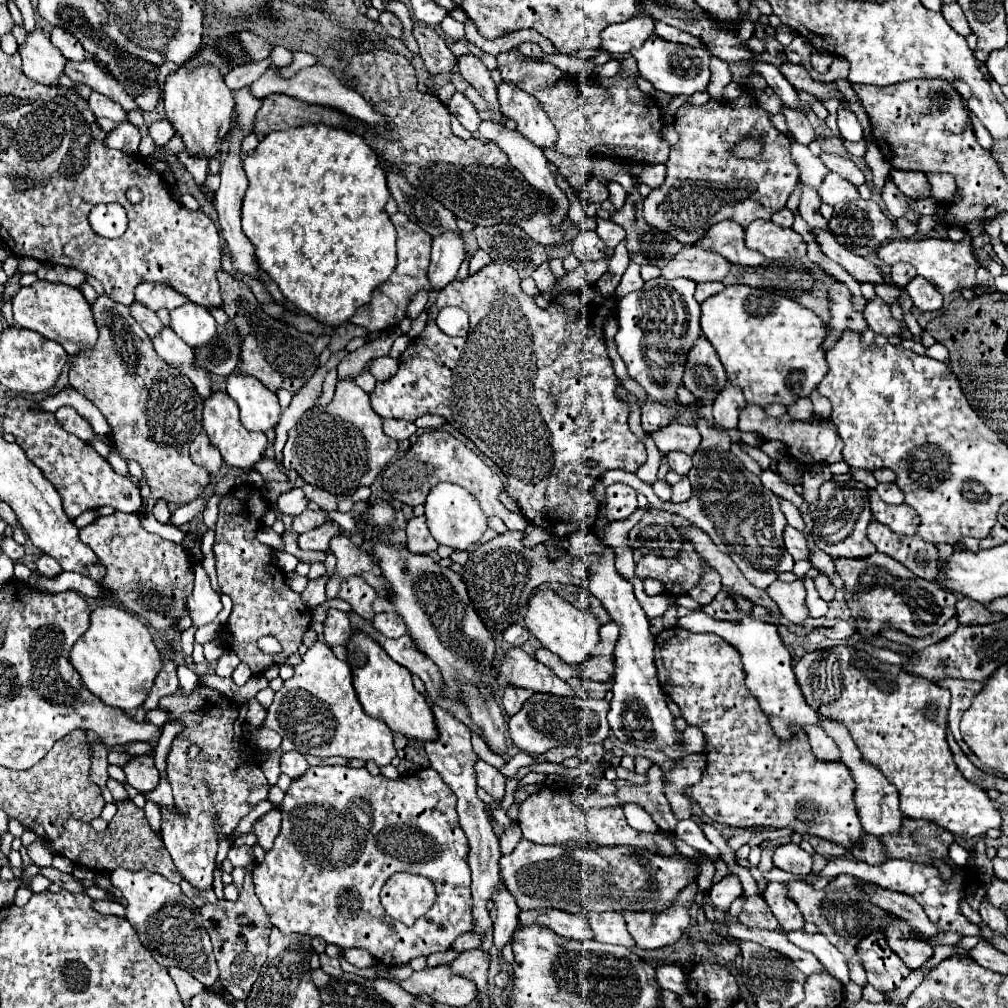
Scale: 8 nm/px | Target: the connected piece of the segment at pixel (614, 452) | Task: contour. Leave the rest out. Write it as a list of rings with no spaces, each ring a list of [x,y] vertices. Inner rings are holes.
[[[491,262],[487,266],[483,266],[479,272],[467,276],[465,280],[455,280],[453,284],[445,286],[445,290],[441,290],[437,294],[437,300],[433,302],[433,306],[429,308],[429,320],[427,326],[423,330],[421,336],[413,338],[407,346],[407,350],[399,356],[399,370],[385,382],[377,382],[373,394],[371,394],[371,406],[373,410],[381,416],[381,418],[397,418],[397,420],[409,420],[415,422],[419,416],[425,414],[439,414],[443,416],[455,430],[459,430],[463,436],[467,436],[487,458],[491,458],[503,472],[507,472],[507,494],[517,502],[521,514],[525,516],[527,522],[541,526],[543,530],[547,530],[551,536],[555,538],[567,538],[575,532],[593,532],[597,514],[599,514],[599,500],[593,494],[593,486],[595,482],[601,478],[603,472],[607,470],[624,470],[626,472],[635,473],[639,466],[645,464],[647,460],[647,452],[645,446],[639,438],[635,438],[635,434],[629,430],[627,426],[627,416],[629,416],[629,406],[621,400],[617,400],[615,396],[615,388],[621,384],[613,372],[613,364],[607,356],[607,346],[605,346],[605,336],[603,336],[603,324],[607,322],[607,316],[611,316],[611,308],[607,304],[615,306],[615,298],[601,298],[601,304],[595,304],[593,312],[589,306],[585,306],[585,302],[581,300],[579,292],[563,292],[563,296],[559,296],[557,300],[553,300],[549,304],[547,310],[541,310],[533,298],[529,298],[521,286],[519,286],[519,276],[517,272],[505,264],[505,262]],[[445,306],[459,306],[461,310],[465,310],[469,314],[469,334],[463,338],[449,338],[447,334],[443,334],[437,324],[437,312]],[[587,460],[595,460],[597,466],[595,468],[587,468],[585,462]]]

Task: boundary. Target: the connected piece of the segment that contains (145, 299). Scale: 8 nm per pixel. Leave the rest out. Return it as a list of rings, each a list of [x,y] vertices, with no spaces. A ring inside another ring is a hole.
[[[143,282],[143,284],[139,284],[135,288],[135,300],[145,304],[151,310],[159,310],[159,308],[173,310],[173,308],[189,302],[185,296],[181,296],[171,286],[157,284],[157,282]]]

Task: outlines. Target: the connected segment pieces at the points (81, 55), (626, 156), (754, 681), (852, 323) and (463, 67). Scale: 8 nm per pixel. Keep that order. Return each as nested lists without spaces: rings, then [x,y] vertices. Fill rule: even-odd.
[[[53,28],[53,32],[51,32],[51,42],[63,52],[63,56],[67,58],[67,60],[77,60],[77,62],[81,62],[81,60],[85,60],[85,50],[81,48],[81,44],[77,44],[77,40],[75,40],[75,36],[69,36],[69,34],[65,34],[61,28]]]
[[[509,50],[497,56],[499,60],[499,72],[503,78],[509,78],[511,84],[515,84],[517,88],[521,88],[523,92],[531,92],[541,108],[547,112],[549,120],[555,124],[559,140],[555,150],[563,156],[577,156],[585,150],[593,150],[595,154],[607,154],[613,156],[621,162],[647,162],[647,164],[657,164],[657,162],[665,162],[669,158],[669,144],[663,140],[661,136],[661,110],[657,104],[653,104],[653,100],[645,94],[641,94],[641,90],[637,90],[635,86],[635,78],[593,78],[591,80],[591,88],[585,90],[585,96],[577,96],[577,86],[573,82],[569,82],[567,74],[563,74],[559,68],[545,64],[545,62],[525,62],[523,56],[517,50]]]
[[[731,594],[739,606],[739,610],[745,614],[745,618],[741,622],[723,622],[723,620],[715,620],[713,616],[705,614],[705,612],[689,612],[685,616],[681,616],[677,620],[679,626],[683,626],[689,632],[715,632],[717,636],[721,636],[723,640],[735,644],[735,648],[741,654],[745,672],[747,672],[747,686],[753,692],[753,696],[759,700],[763,712],[769,716],[775,734],[781,740],[789,740],[793,736],[793,726],[805,726],[805,724],[819,724],[817,714],[807,706],[807,702],[803,700],[803,694],[797,686],[797,680],[793,676],[793,664],[791,664],[791,654],[789,650],[783,646],[777,626],[775,624],[765,624],[765,622],[757,622],[751,616],[751,608],[753,604],[749,604],[749,600],[745,600],[743,596]]]
[[[835,278],[829,280],[829,298],[831,298],[831,330],[827,332],[827,338],[823,342],[825,350],[835,344],[837,336],[841,336],[843,330],[851,328],[855,332],[863,332],[867,328],[863,314],[853,310],[851,294],[843,282]]]
[[[469,54],[469,56],[461,56],[459,58],[459,72],[461,76],[483,96],[483,100],[489,104],[491,110],[491,120],[503,124],[505,116],[499,110],[499,100],[497,100],[497,86],[493,84],[489,70],[483,66],[483,62]]]

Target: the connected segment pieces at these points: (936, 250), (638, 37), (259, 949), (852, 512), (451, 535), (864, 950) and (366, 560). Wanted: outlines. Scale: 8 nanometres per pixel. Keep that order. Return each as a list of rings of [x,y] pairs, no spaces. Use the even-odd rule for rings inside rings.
[[[965,236],[961,242],[951,242],[951,240],[937,240],[937,238],[923,238],[923,240],[893,240],[883,244],[877,250],[877,256],[887,264],[893,266],[897,262],[909,262],[915,266],[919,276],[925,276],[927,282],[931,282],[937,292],[941,294],[951,294],[955,290],[963,288],[975,288],[977,278],[975,272],[979,268],[977,260],[973,258],[973,246],[971,246],[971,236]]]
[[[637,12],[625,22],[611,24],[601,32],[601,44],[613,54],[627,54],[633,48],[641,48],[643,42],[653,34],[655,20],[647,12]]]
[[[245,874],[245,882],[239,894],[237,902],[215,902],[215,904],[203,904],[199,908],[203,926],[213,942],[215,960],[219,964],[221,972],[221,984],[227,992],[235,996],[235,1000],[245,1000],[251,992],[253,982],[259,976],[259,970],[267,956],[267,940],[271,934],[273,924],[269,922],[269,916],[265,916],[265,910],[261,908],[261,902],[257,900],[253,892],[253,880],[249,874]]]
[[[827,480],[821,486],[817,508],[813,512],[813,540],[833,560],[839,560],[839,558],[861,560],[875,552],[873,544],[865,540],[865,530],[871,520],[873,520],[873,514],[869,508],[869,490],[861,482],[849,480],[845,484],[837,484],[833,480]]]
[[[437,484],[425,498],[425,518],[431,536],[443,544],[457,550],[471,550],[487,530],[487,516],[481,512],[477,500],[457,484]]]
[[[883,932],[865,936],[865,940],[861,940],[857,946],[857,954],[863,960],[869,984],[881,994],[895,990],[895,986],[901,984],[911,972],[887,946]]]
[[[349,536],[333,538],[331,540],[331,552],[337,558],[337,568],[335,568],[333,578],[327,582],[327,598],[335,598],[337,596],[339,578],[347,578],[347,576],[355,576],[355,574],[361,576],[367,584],[371,584],[381,598],[389,598],[391,596],[391,588],[385,582],[379,564],[371,560],[371,554],[367,554],[365,550],[355,546],[349,540]]]

